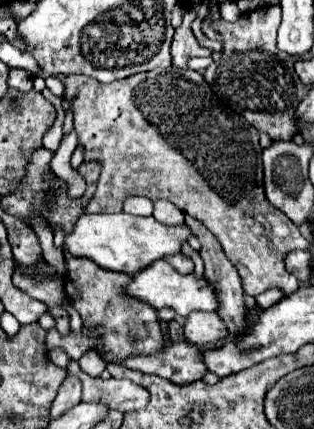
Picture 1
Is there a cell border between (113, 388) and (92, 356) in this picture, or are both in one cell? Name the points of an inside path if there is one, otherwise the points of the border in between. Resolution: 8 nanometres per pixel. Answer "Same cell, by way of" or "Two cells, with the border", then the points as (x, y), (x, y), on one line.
Two cells, with the border (78, 360), (80, 368), (87, 375), (90, 375), (91, 377), (100, 377)

